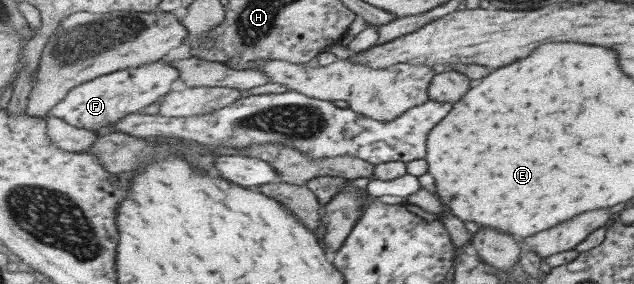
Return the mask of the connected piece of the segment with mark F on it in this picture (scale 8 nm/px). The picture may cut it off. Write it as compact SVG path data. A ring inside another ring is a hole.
M166 60L105 74L100 78L75 86L65 96L65 99L54 106L53 110L44 118L54 115L77 128L95 133L103 131L104 133L111 124L120 122L129 114L140 113L146 106L159 102L165 94L172 90L172 84L174 84L174 80L178 80L179 76L180 71L172 68Z

